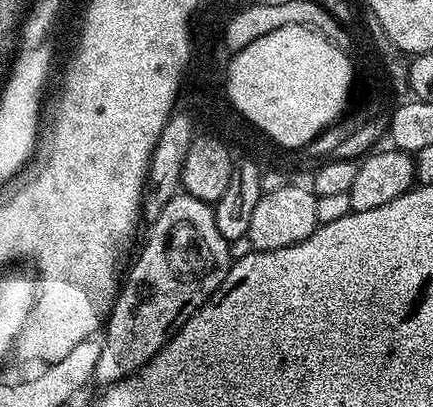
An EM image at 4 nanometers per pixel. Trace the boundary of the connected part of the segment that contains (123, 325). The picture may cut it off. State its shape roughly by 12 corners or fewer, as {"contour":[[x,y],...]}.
{"contour":[[173,196],[104,320],[94,380],[131,375],[232,263],[214,208]]}

